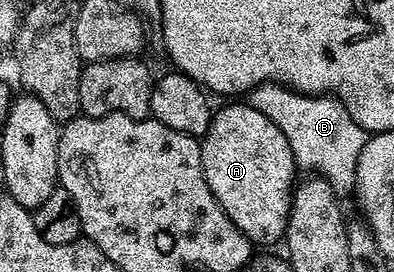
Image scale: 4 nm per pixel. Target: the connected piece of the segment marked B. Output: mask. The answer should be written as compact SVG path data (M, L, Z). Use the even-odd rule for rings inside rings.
M257 85L246 97L262 115L269 117L286 135L290 151L301 170L311 171L323 177L337 195L351 194L356 187L356 164L362 147L368 142L369 134L346 111L341 101L331 95L305 95L295 93L284 85Z

